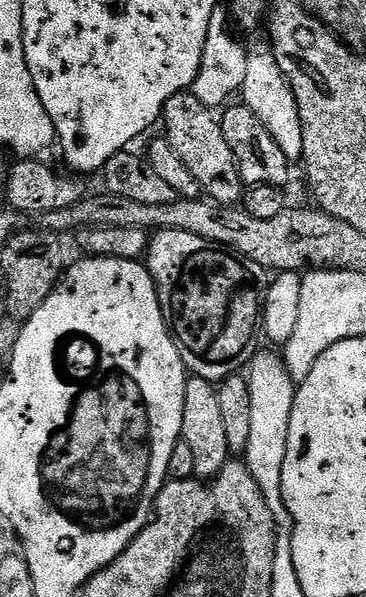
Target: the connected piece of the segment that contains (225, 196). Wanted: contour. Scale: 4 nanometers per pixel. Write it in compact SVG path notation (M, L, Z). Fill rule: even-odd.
M186 91L167 99L164 125L168 148L173 149L183 163L187 163L187 171L195 175L202 194L214 205L236 206L243 197L243 182L237 170L235 155L231 155L231 147L227 147L227 139L223 139L218 114L201 103L192 92Z

